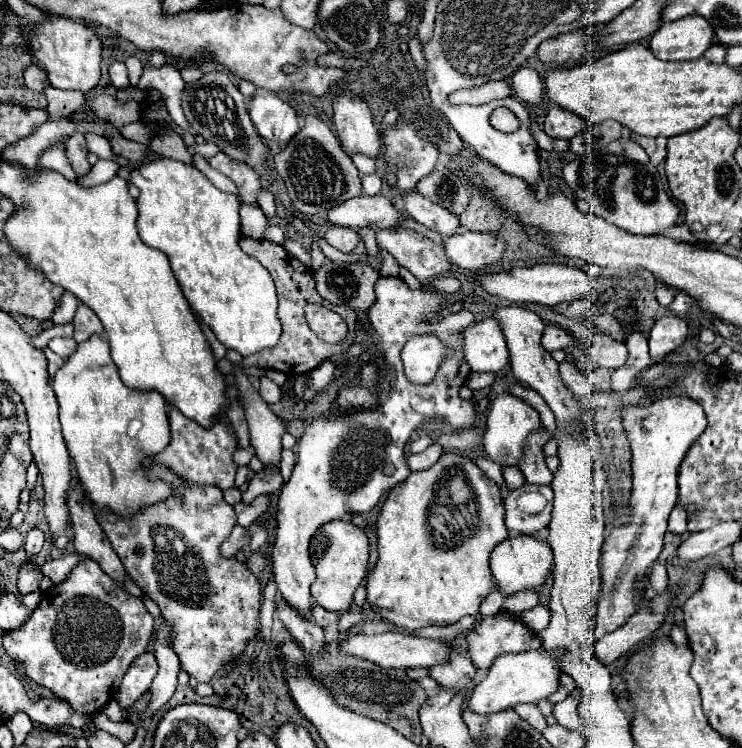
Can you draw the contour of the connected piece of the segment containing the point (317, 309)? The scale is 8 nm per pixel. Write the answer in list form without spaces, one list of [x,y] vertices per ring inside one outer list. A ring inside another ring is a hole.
[[[309,304],[305,308],[307,320],[311,330],[321,338],[321,340],[329,340],[329,342],[341,342],[347,334],[347,326],[341,320],[341,316],[337,316],[335,312],[319,306],[319,304]]]

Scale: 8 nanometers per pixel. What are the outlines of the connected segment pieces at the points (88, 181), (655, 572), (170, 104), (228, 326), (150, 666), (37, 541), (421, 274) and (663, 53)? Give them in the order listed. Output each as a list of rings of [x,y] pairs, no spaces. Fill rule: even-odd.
[[[97,160],[97,164],[91,168],[89,174],[85,174],[79,182],[83,186],[97,186],[97,184],[103,184],[103,182],[109,182],[119,170],[119,164],[115,164],[113,160]]]
[[[655,564],[655,568],[649,574],[649,588],[659,594],[659,592],[665,592],[667,586],[669,586],[669,576],[665,570],[665,564]]]
[[[145,64],[143,68],[143,76],[139,80],[139,84],[135,86],[135,90],[141,90],[147,92],[149,88],[157,88],[157,92],[165,94],[167,96],[167,110],[169,110],[169,116],[171,120],[183,128],[185,132],[191,130],[189,122],[185,120],[185,114],[181,110],[181,88],[185,86],[179,70],[171,64],[163,64],[159,68],[151,66],[151,64]]]
[[[165,156],[145,160],[143,164],[131,168],[129,180],[139,188],[137,228],[141,240],[147,246],[161,250],[169,258],[171,270],[187,302],[203,318],[203,322],[209,324],[219,342],[229,350],[237,350],[241,356],[249,356],[263,348],[275,346],[281,336],[281,322],[277,316],[277,292],[269,272],[255,258],[247,256],[239,248],[241,198],[237,194],[221,192],[219,188],[215,188],[213,182],[191,164]]]
[[[143,652],[141,656],[137,656],[137,660],[133,660],[127,674],[123,676],[121,688],[117,692],[119,704],[123,708],[133,704],[145,690],[149,690],[155,674],[157,674],[157,660],[153,652]]]
[[[31,530],[29,534],[27,534],[27,540],[25,540],[25,554],[27,554],[27,558],[31,558],[31,556],[35,556],[35,554],[39,554],[39,550],[43,548],[43,542],[45,542],[45,536],[43,536],[43,532],[41,530]]]
[[[389,228],[375,234],[379,250],[387,250],[399,266],[407,268],[421,286],[429,286],[441,272],[451,268],[441,244],[433,244],[415,230]]]
[[[685,16],[685,20],[675,20],[675,22],[665,22],[657,34],[653,34],[649,48],[659,60],[697,60],[703,56],[703,52],[713,44],[713,28],[703,16]]]

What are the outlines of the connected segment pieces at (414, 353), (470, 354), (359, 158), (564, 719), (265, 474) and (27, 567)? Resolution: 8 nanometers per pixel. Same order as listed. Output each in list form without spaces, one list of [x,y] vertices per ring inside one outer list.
[[[437,334],[413,336],[407,340],[401,352],[405,376],[411,384],[431,384],[435,380],[437,368],[441,366],[441,358],[445,358],[447,344],[437,338]]]
[[[487,318],[459,332],[463,358],[473,372],[499,372],[509,362],[509,350],[497,320]]]
[[[355,154],[355,156],[351,156],[351,158],[353,158],[353,162],[355,162],[355,166],[357,166],[357,170],[359,170],[361,174],[371,174],[371,172],[377,170],[377,168],[375,168],[375,160],[369,158],[369,156],[365,156],[365,154]]]
[[[575,688],[563,702],[555,704],[553,708],[553,716],[557,718],[557,722],[565,728],[571,728],[571,730],[579,730],[583,726],[583,720],[581,720],[581,714],[577,712],[579,708],[579,700],[581,700],[581,690]]]
[[[265,468],[265,470],[257,472],[257,474],[251,478],[247,490],[243,492],[243,494],[245,494],[245,496],[243,496],[243,502],[245,502],[245,504],[251,504],[251,502],[253,502],[257,496],[261,496],[261,494],[277,492],[277,490],[281,488],[281,484],[283,484],[283,478],[281,478],[281,474],[279,474],[279,468]]]
[[[25,562],[21,566],[21,572],[19,572],[19,580],[17,580],[17,588],[21,594],[29,594],[29,592],[35,592],[39,590],[39,582],[41,582],[43,574],[35,570],[35,566],[31,562]]]

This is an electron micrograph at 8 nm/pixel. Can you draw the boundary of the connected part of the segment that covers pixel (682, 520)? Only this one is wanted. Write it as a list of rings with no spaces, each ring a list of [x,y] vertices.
[[[677,504],[669,516],[669,530],[675,534],[687,532],[687,512],[681,504]]]

